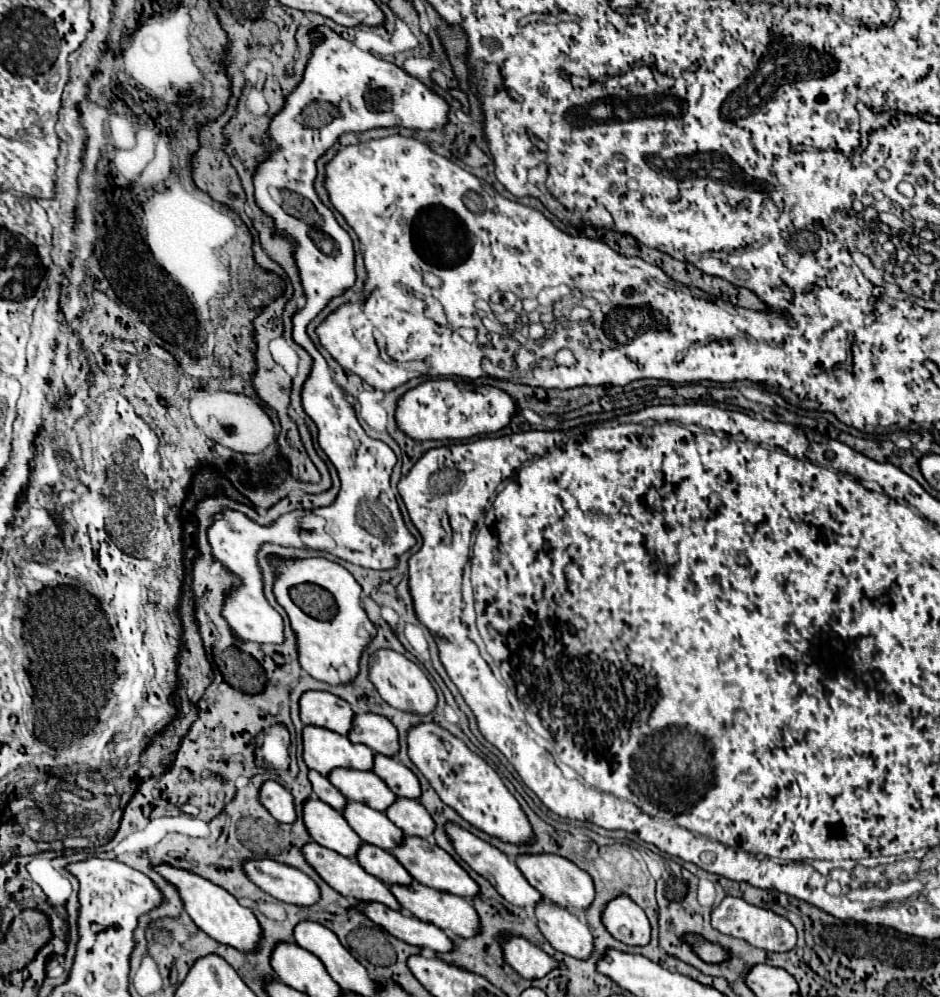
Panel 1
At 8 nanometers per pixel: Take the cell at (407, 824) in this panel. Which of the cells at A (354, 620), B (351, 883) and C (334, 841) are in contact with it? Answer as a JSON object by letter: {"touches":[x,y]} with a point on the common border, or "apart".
{"A":"apart","B":"apart","C":"apart"}

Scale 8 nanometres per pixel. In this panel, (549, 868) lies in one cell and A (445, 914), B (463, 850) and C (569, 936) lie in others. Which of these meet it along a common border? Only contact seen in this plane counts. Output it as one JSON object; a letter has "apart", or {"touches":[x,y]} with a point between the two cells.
{"A":"apart","B":{"touches":[526,878]},"C":{"touches":[554,902]}}

